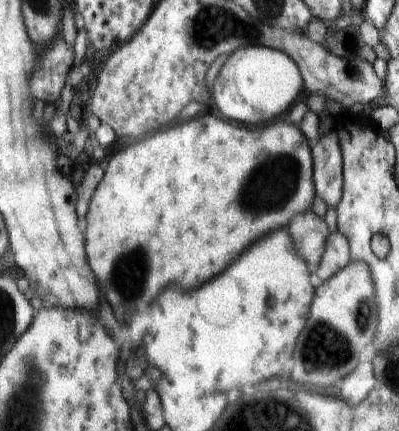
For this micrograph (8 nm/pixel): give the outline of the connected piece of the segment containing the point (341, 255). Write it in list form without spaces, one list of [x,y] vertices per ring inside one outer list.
[[[340,232],[330,233],[326,239],[324,254],[319,267],[315,270],[315,277],[326,282],[350,262],[351,250],[345,234]]]

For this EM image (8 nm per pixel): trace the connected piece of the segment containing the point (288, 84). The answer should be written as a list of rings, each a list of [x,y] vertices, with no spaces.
[[[246,46],[236,50],[222,66],[212,86],[216,108],[234,122],[258,124],[280,116],[300,96],[304,88],[298,66],[280,50],[264,46]]]

